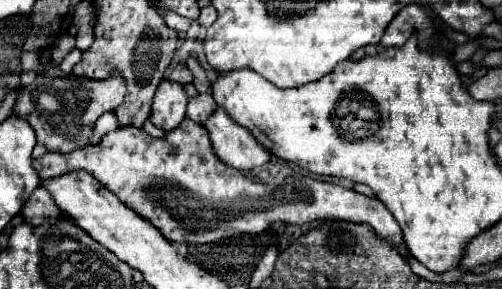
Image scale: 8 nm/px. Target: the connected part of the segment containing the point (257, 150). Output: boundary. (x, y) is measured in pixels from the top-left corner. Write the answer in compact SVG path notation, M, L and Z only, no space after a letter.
M215 109L203 123L213 141L213 151L223 163L239 171L251 171L269 163L271 153L241 125L237 125L223 109Z

